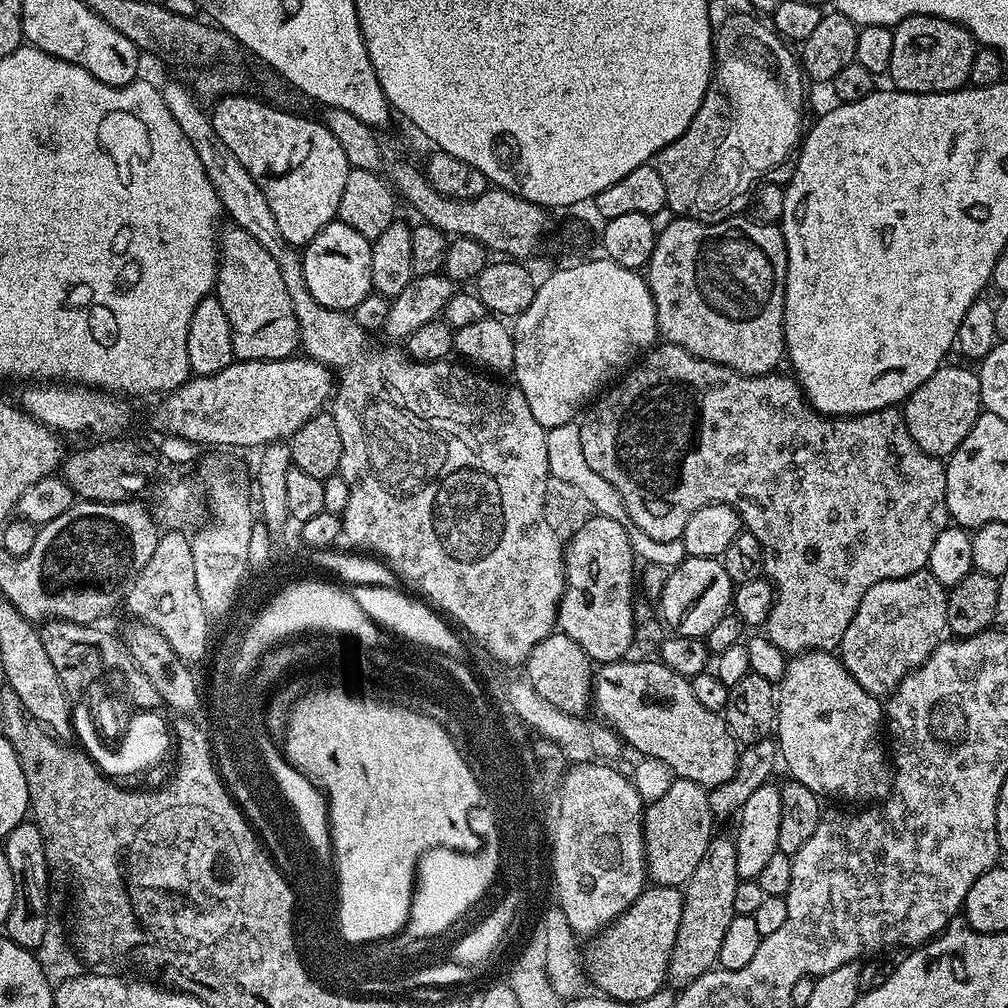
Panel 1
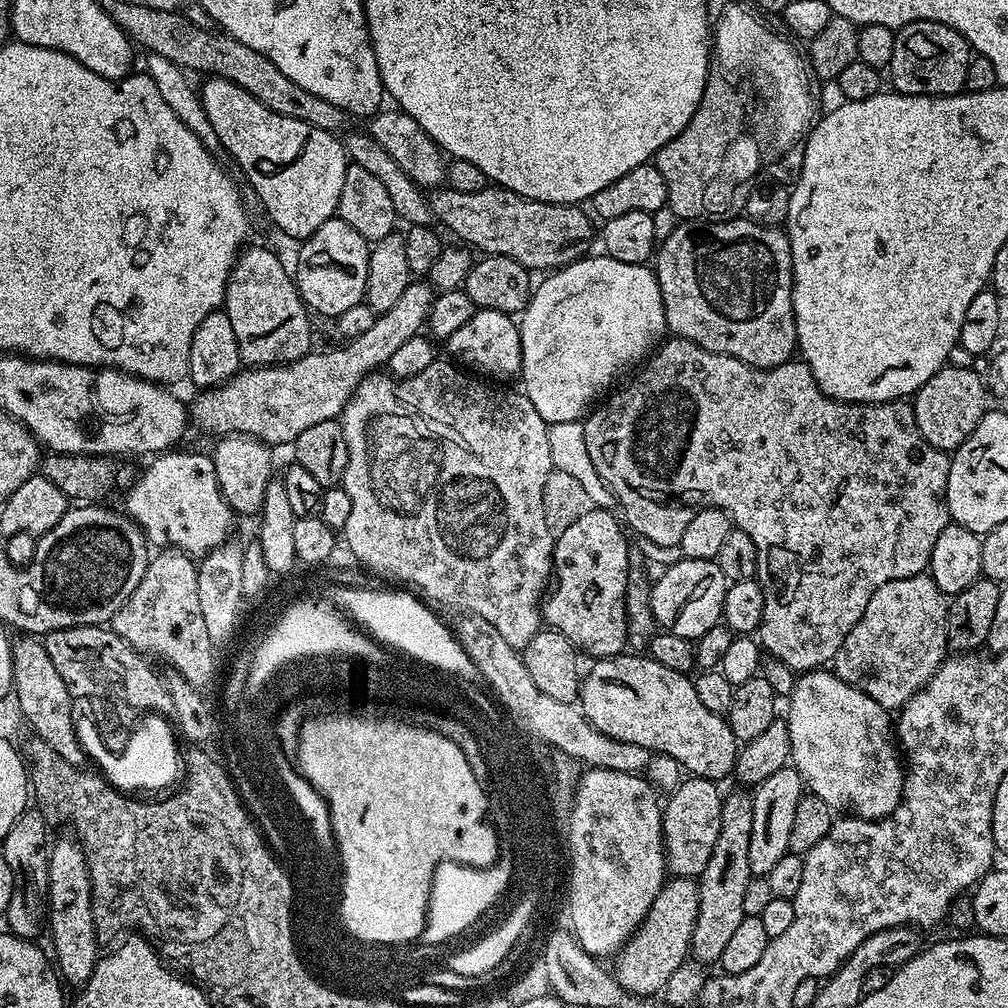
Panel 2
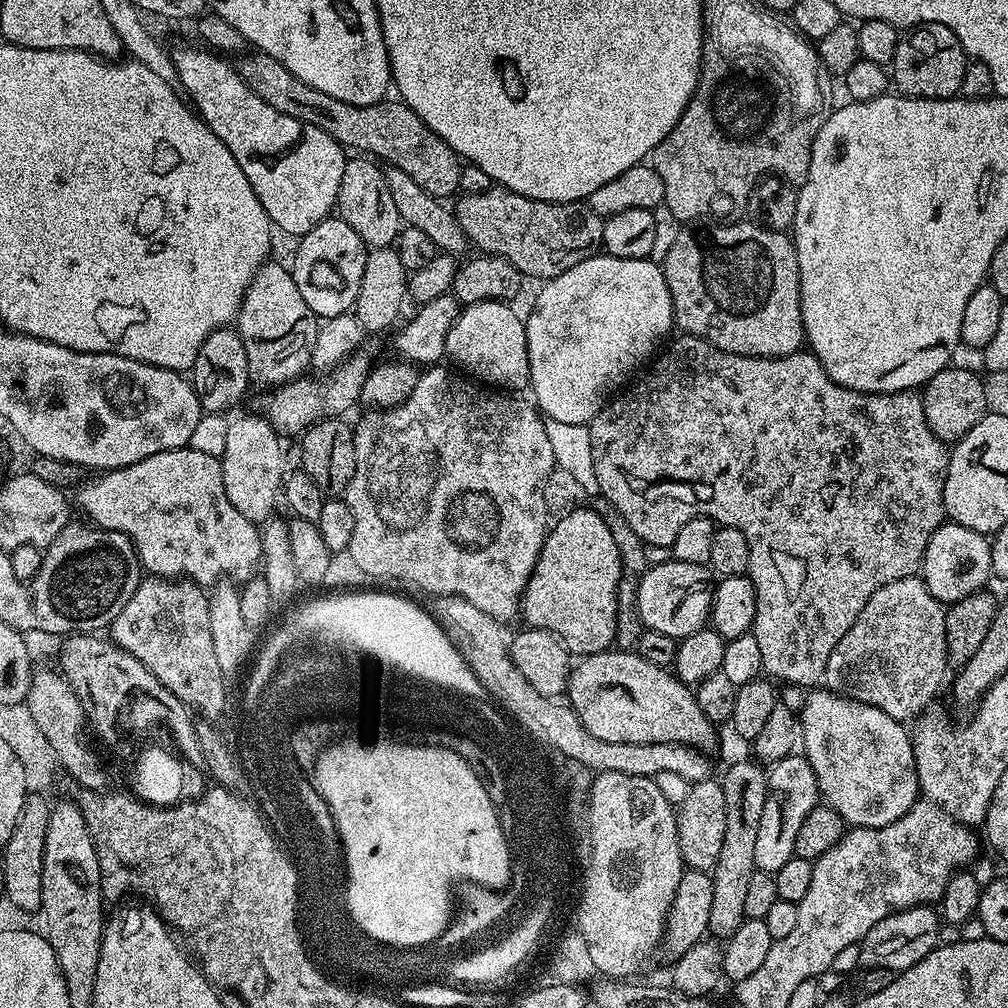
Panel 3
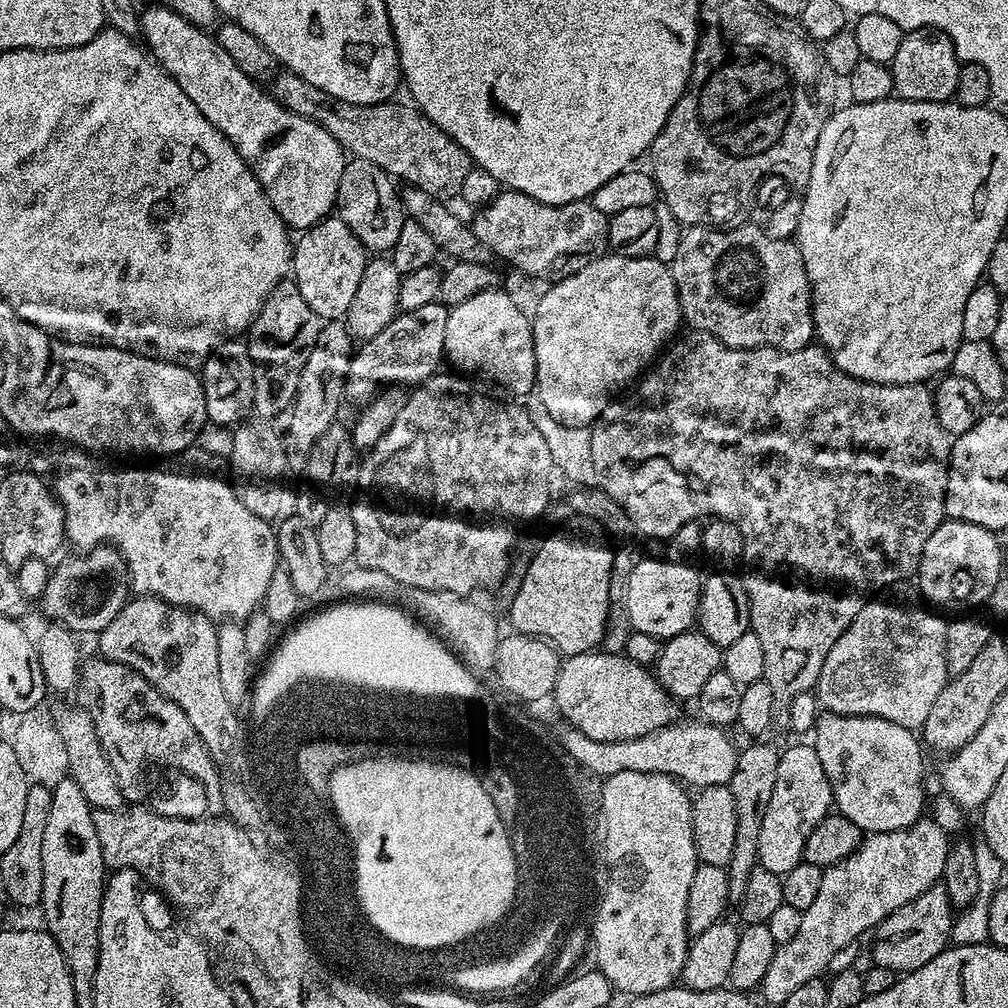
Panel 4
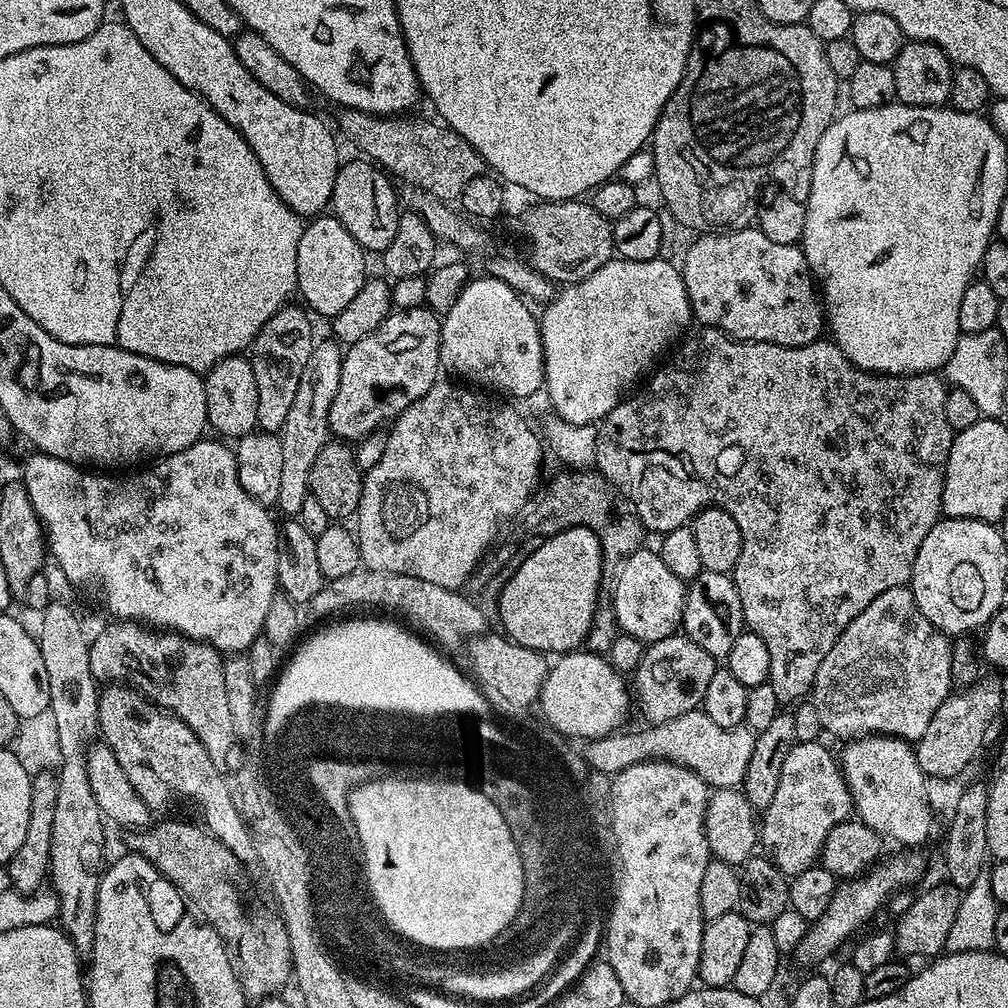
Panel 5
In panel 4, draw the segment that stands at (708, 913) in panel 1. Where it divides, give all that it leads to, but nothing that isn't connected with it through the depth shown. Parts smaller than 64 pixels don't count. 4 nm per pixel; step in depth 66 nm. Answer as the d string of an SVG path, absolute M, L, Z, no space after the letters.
M752 742L749 748L741 747L736 757L734 774L727 784L734 794L734 814L738 818L738 830L734 834L734 854L728 863L728 899L739 902L743 898L752 868L758 864L758 830L762 830L762 814L770 806L770 794L774 794L774 778L778 778L778 762L781 749L772 744Z

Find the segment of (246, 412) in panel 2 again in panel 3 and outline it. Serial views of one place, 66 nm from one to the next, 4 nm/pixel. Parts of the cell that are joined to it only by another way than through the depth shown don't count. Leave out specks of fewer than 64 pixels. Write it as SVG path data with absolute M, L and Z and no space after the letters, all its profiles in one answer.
M368 346L361 347L359 351L356 351L353 353L352 356L349 356L348 359L342 361L341 364L337 368L332 369L331 372L327 373L323 378L316 378L320 380L308 380L309 378L297 378L292 381L290 381L289 384L281 384L279 387L277 387L275 390L269 391L267 393L268 396L264 400L264 411L262 411L262 416L269 422L269 424L274 427L276 432L283 434L285 437L292 436L295 437L297 434L303 433L305 430L312 427L313 424L318 423L319 420L327 420L329 418L340 418L343 417L345 414L344 412L348 412L351 410L352 407L357 407L359 398L360 398L360 391L362 390L362 386L366 382L366 378L368 377L369 372L372 371L374 367L374 359L372 360L372 352L370 349L368 349Z

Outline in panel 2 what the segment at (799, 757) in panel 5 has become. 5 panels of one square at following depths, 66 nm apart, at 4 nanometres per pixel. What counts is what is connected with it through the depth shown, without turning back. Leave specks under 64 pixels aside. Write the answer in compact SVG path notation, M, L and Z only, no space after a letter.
M789 766L778 770L778 774L770 774L761 784L755 785L752 792L754 806L754 822L750 826L750 870L753 877L767 877L770 870L778 863L778 858L789 855L790 829L794 826L794 814L798 808L801 796L805 795L804 779L796 773L795 768Z

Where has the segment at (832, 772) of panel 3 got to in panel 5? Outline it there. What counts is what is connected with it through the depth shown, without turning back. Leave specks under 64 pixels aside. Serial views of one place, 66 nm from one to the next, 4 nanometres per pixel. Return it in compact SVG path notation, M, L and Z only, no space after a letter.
M866 736L852 738L838 752L840 771L848 783L855 815L881 837L897 840L900 846L924 843L934 831L930 799L927 797L925 776L918 766L915 747L897 736Z

